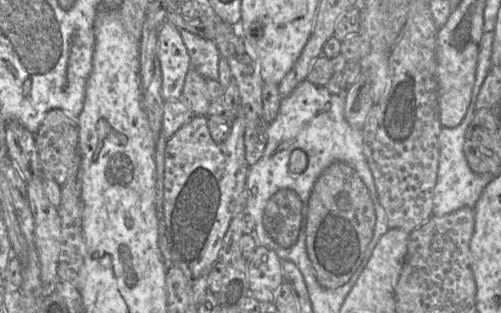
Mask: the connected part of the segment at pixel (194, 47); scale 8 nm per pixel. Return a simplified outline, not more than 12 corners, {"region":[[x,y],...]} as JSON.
{"region":[[180,29],[191,64],[206,79],[218,81],[216,44]]}

